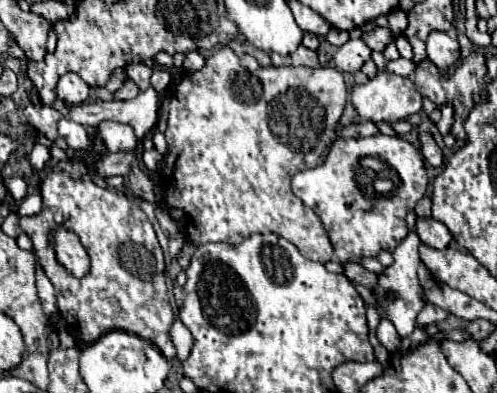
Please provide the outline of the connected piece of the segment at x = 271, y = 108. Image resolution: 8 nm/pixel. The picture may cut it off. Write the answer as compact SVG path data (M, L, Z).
M222 46L218 48L216 54L212 54L210 58L206 58L204 68L188 74L180 86L176 88L176 94L170 102L170 116L168 116L168 128L164 132L166 142L168 142L168 152L164 154L164 164L162 164L162 176L166 178L168 190L164 192L168 208L170 208L170 216L176 220L180 232L196 246L206 244L206 242L228 242L228 244L240 244L242 240L246 240L252 234L280 234L282 238L290 240L306 258L316 260L316 262L328 262L334 258L334 250L332 250L332 242L320 222L320 218L314 214L312 208L306 208L304 202L300 198L296 198L292 194L290 188L290 180L296 172L300 172L302 168L312 168L324 162L332 142L336 140L336 126L338 120L344 112L346 106L346 84L342 74L336 68L292 68L292 66L282 66L282 68L258 68L256 72L248 72L242 64L240 58L232 52L232 48Z

